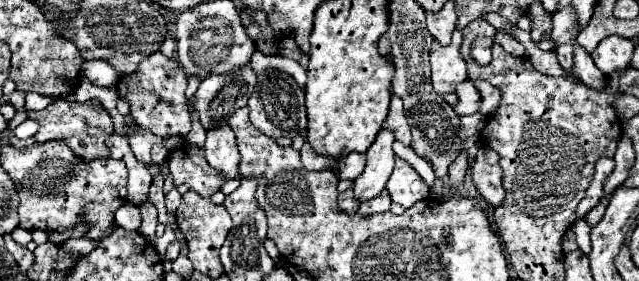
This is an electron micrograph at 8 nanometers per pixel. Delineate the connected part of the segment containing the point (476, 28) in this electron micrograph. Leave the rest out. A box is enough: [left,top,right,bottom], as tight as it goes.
[461,19,495,57]

